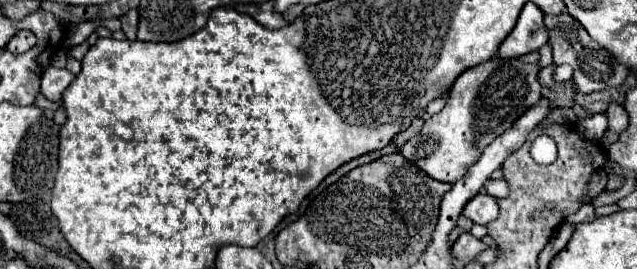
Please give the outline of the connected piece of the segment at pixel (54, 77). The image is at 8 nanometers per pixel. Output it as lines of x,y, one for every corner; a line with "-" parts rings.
48,67
42,75
42,95
50,101
60,101
62,93
70,87
70,83
76,79
68,69
58,69
58,67

